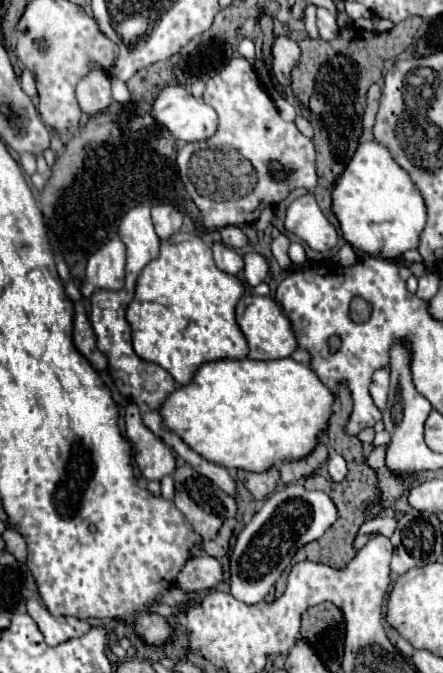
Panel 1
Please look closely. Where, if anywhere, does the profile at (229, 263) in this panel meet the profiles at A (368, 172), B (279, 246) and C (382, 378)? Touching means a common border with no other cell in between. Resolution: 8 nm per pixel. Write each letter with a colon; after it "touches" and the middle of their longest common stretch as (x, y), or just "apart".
A: apart
B: apart
C: apart

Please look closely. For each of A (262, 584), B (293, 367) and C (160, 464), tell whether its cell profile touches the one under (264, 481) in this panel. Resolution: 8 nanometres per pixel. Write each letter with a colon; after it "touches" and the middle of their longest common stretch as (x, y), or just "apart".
A: touches (272, 493)
B: touches (254, 471)
C: apart

